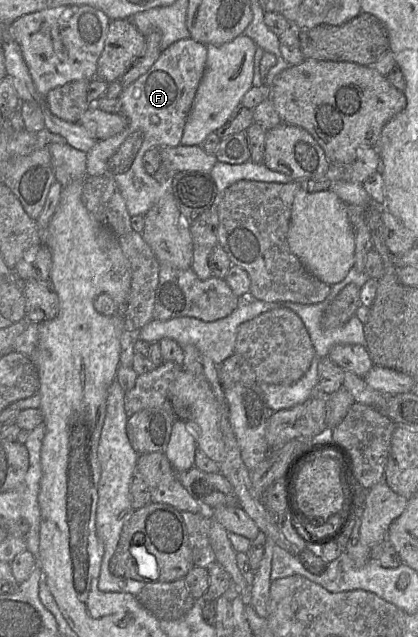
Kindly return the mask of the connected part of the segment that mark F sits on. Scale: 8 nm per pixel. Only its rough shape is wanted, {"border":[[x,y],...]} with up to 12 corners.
{"border":[[206,45],[163,50],[117,98],[126,128],[86,153],[131,217],[169,192],[145,171],[152,148],[181,144]]}

